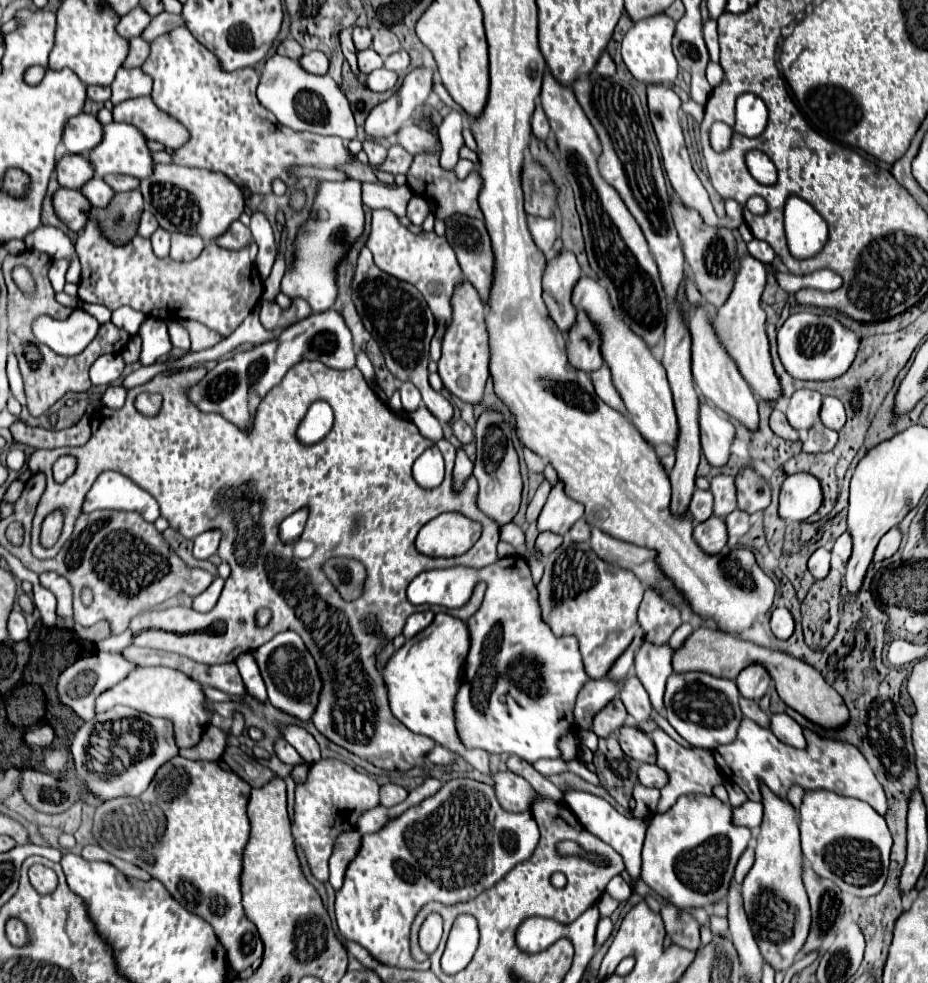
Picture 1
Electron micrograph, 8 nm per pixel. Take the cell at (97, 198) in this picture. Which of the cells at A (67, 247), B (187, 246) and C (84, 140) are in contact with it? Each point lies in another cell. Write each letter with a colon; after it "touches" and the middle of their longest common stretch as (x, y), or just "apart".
A: apart
B: apart
C: apart

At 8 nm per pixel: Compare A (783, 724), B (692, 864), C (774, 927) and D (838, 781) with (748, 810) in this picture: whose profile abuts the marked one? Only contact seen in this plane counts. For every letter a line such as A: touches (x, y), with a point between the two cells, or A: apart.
A: apart
B: touches (740, 824)
C: touches (762, 814)
D: touches (753, 800)

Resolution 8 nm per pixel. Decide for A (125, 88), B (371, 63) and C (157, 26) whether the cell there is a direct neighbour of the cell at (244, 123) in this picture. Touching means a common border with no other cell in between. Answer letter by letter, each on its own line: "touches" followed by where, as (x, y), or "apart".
A: touches (151, 79)
B: apart
C: touches (166, 32)

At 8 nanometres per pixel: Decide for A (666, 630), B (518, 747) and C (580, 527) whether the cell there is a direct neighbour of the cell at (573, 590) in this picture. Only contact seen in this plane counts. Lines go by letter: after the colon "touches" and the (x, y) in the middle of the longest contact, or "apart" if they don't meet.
A: touches (638, 608)
B: touches (563, 635)
C: touches (579, 541)

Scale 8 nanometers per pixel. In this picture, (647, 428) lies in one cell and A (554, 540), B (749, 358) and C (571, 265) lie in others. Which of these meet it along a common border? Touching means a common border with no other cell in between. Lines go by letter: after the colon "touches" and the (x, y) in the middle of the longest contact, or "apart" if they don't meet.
A: apart
B: apart
C: touches (571, 294)

